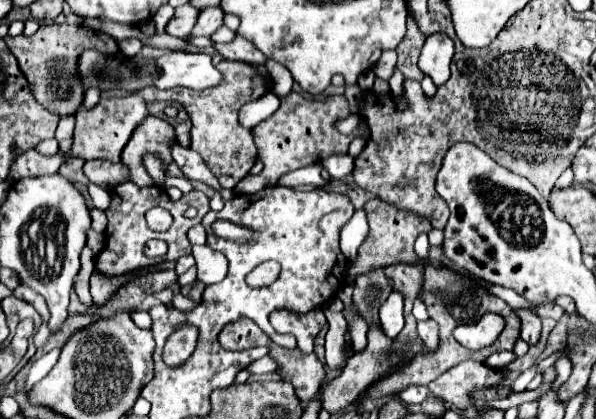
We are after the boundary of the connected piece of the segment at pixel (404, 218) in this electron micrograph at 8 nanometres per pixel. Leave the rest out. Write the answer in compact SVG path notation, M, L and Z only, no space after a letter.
M372 199L364 205L364 211L368 215L368 223L370 223L370 233L368 239L360 245L358 249L358 257L356 261L348 263L346 267L346 280L354 281L358 276L364 275L377 268L384 268L386 265L398 263L398 261L414 261L414 239L418 237L418 233L428 233L432 227L428 223L428 219L420 217L420 215L412 215L412 211L402 211L392 207L390 203L384 203L382 199Z

